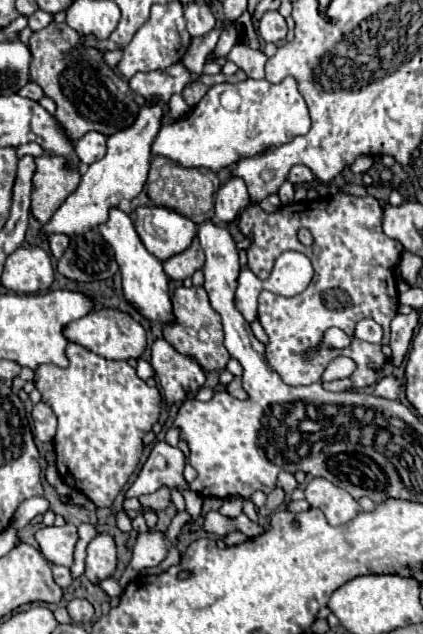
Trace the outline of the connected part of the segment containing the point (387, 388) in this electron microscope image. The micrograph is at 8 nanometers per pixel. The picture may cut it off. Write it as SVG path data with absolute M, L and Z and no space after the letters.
M384 376L374 386L374 394L382 396L382 398L388 398L388 400L396 400L398 398L398 390L400 390L400 382L394 376Z

